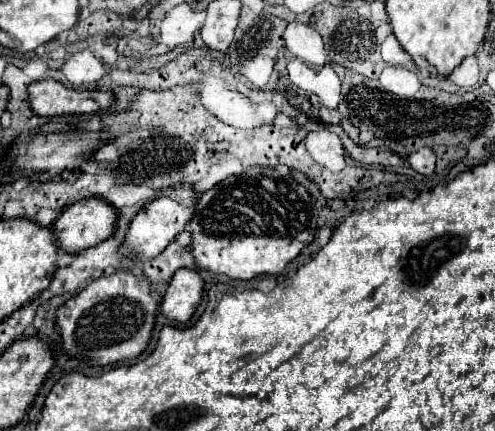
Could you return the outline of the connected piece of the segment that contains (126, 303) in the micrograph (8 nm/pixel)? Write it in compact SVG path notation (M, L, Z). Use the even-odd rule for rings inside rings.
M117 271L93 279L85 291L71 297L57 311L57 325L61 329L63 349L95 365L109 365L123 359L135 359L141 355L155 327L159 313L159 301L153 297L153 289L145 275L133 275L129 271Z

